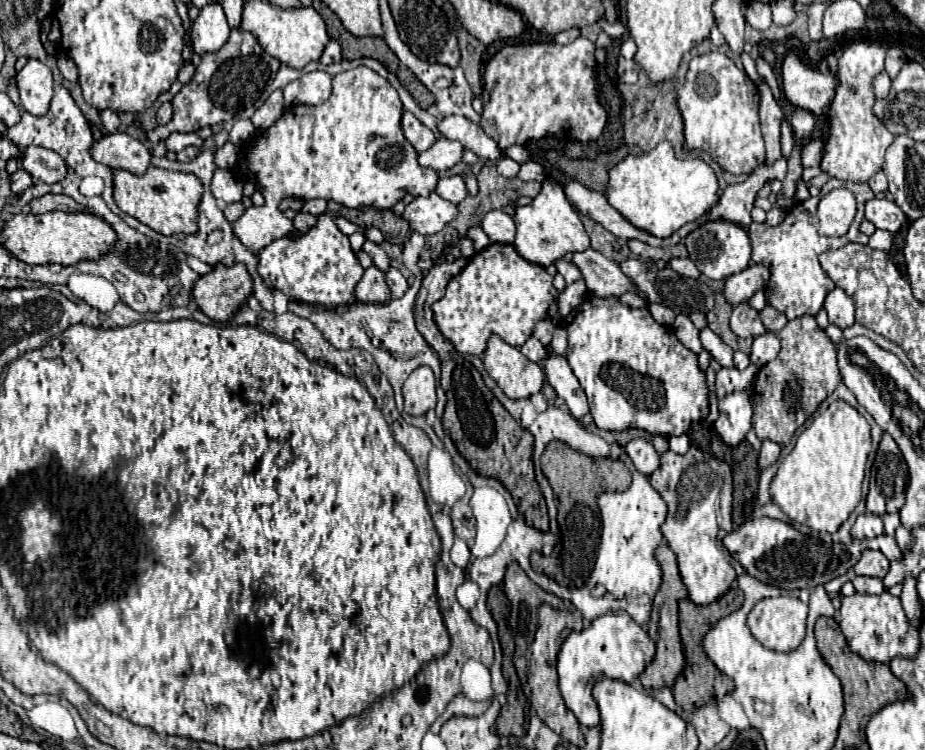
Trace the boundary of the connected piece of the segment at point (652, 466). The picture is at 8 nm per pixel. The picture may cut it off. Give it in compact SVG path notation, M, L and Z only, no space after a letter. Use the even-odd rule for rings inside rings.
M633 439L623 449L631 457L637 471L641 471L643 475L651 475L659 467L659 453L655 453L655 449L649 441Z

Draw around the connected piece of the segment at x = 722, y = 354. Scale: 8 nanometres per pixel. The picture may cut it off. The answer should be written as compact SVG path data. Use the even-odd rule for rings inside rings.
M703 331L701 345L711 355L711 359L715 359L721 367L733 367L733 349L717 333Z

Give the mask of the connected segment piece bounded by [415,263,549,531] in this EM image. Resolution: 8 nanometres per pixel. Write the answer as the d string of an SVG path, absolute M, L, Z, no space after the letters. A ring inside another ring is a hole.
M447 263L433 267L423 277L423 285L421 285L421 291L415 301L417 329L425 337L425 341L439 353L439 359L441 359L441 369L443 369L441 387L445 389L447 399L449 399L447 407L445 407L445 417L443 417L445 425L449 425L447 427L447 429L451 429L449 435L455 441L455 447L461 453L461 457L465 457L467 463L479 475L495 477L505 485L505 489L511 493L519 513L525 517L525 523L539 531L549 531L545 499L539 491L539 485L537 485L535 473L533 473L533 461L531 461L533 437L531 437L531 433L527 429L523 429L495 397L491 401L485 399L485 391L489 393L489 389L483 385L481 377L475 377L477 375L475 369L471 369L467 363L459 361L453 345L441 335L439 327L433 321L431 305L443 297L449 279L453 275L457 275L459 269L461 269L461 265L447 265ZM455 425L459 425L459 427L455 427Z

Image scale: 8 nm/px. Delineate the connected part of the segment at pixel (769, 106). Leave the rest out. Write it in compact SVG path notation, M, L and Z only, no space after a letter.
M761 79L757 85L759 89L759 117L761 117L761 129L763 129L763 139L767 145L767 159L765 163L771 165L777 159L781 159L781 121L783 121L783 109L779 107L771 87Z

